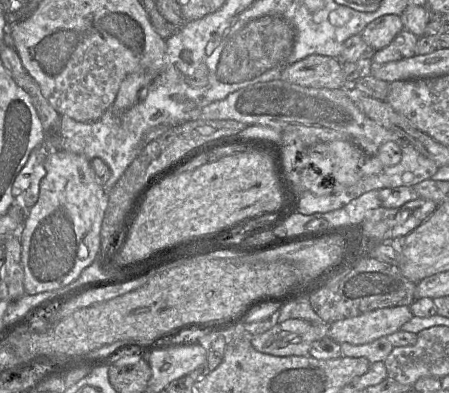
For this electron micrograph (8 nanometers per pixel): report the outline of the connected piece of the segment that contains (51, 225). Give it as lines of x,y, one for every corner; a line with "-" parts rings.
65,150
48,151
45,160
46,175
40,182
38,200
27,210
18,233
26,294
35,295
69,285
100,255
100,231
109,191
100,184
90,161
82,155

